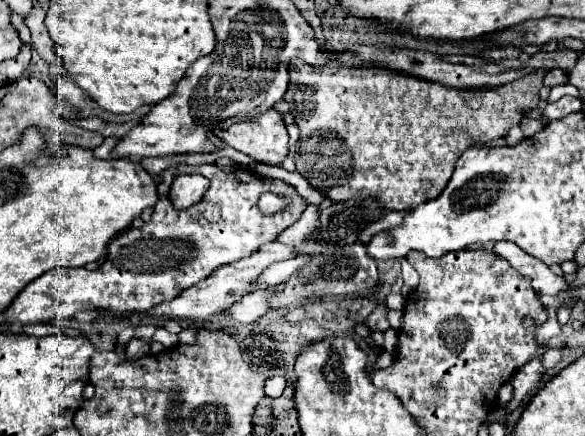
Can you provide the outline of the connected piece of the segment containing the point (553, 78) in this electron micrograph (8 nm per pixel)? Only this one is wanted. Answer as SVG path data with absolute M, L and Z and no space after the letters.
M549 69L547 71L547 75L545 75L545 85L547 87L555 87L555 85L563 85L563 83L567 83L569 79L567 79L567 73L563 71L563 69Z

